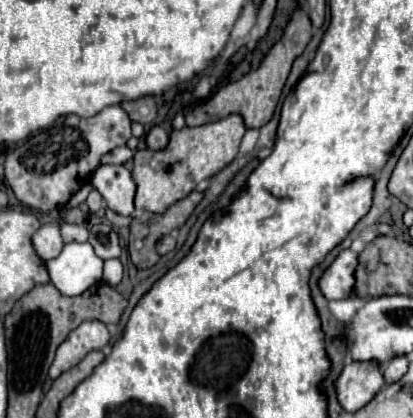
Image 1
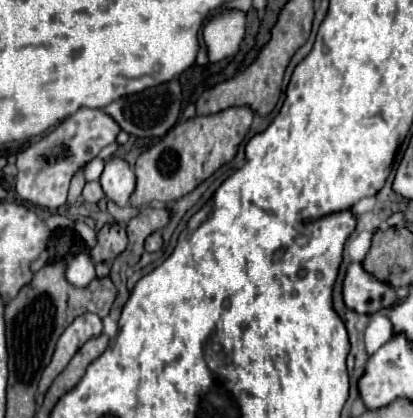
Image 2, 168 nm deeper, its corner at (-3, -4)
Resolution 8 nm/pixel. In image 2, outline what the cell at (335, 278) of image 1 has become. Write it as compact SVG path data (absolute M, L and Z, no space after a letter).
M352 262L342 284L344 304L358 314L372 314L392 306L394 290L370 276L360 262Z

